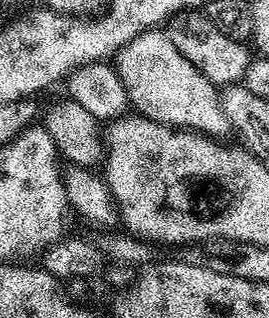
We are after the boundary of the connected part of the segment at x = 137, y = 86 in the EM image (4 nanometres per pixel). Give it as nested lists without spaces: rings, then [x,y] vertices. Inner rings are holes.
[[[151,27],[136,35],[116,54],[116,68],[135,114],[161,125],[173,125],[211,139],[222,139],[231,132],[230,120],[224,113],[219,90],[180,55],[173,36]]]

